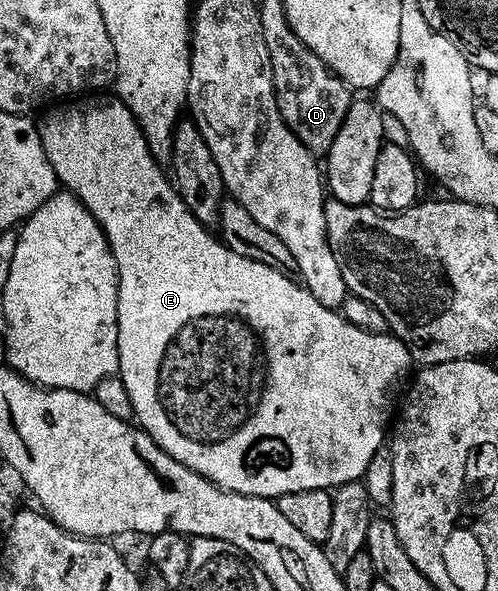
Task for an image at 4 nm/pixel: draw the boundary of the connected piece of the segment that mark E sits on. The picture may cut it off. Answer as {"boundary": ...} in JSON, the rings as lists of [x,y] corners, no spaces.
{"boundary":[[[87,96],[82,100],[71,100],[66,104],[56,105],[55,108],[56,110],[52,114],[45,115],[41,120],[38,119],[39,135],[43,141],[45,156],[49,156],[49,164],[53,164],[53,172],[59,177],[60,187],[64,191],[73,192],[76,198],[83,201],[85,208],[90,214],[99,221],[99,225],[103,227],[107,237],[107,242],[111,245],[111,255],[117,260],[117,268],[119,269],[119,374],[123,379],[125,388],[129,388],[129,400],[133,400],[133,408],[135,409],[135,418],[138,425],[146,430],[148,436],[158,444],[160,450],[164,450],[169,456],[173,456],[173,460],[185,464],[185,468],[189,468],[194,474],[207,478],[214,486],[219,486],[223,490],[228,490],[241,496],[278,500],[289,496],[293,492],[309,492],[310,490],[334,491],[336,488],[350,482],[362,480],[367,475],[367,469],[370,462],[373,461],[373,456],[377,456],[377,452],[384,449],[385,434],[383,438],[383,429],[387,426],[387,413],[391,410],[391,393],[399,389],[402,391],[405,383],[412,377],[411,369],[413,369],[413,363],[409,348],[405,348],[403,341],[390,333],[374,334],[373,332],[365,332],[361,328],[357,328],[348,318],[343,317],[340,311],[325,308],[323,304],[313,300],[313,296],[308,292],[306,286],[300,284],[296,279],[281,276],[281,272],[273,272],[273,268],[265,268],[265,264],[257,264],[253,260],[245,260],[245,256],[237,256],[237,252],[230,250],[216,235],[214,238],[211,235],[214,233],[208,227],[202,226],[197,220],[197,216],[193,216],[193,212],[189,212],[189,208],[183,203],[183,198],[179,195],[179,191],[169,181],[168,175],[167,178],[163,175],[163,170],[159,167],[162,166],[160,159],[156,158],[155,153],[152,152],[151,145],[147,143],[147,138],[143,135],[142,128],[139,127],[139,122],[133,116],[130,108],[124,102],[119,101],[118,97]]]}

